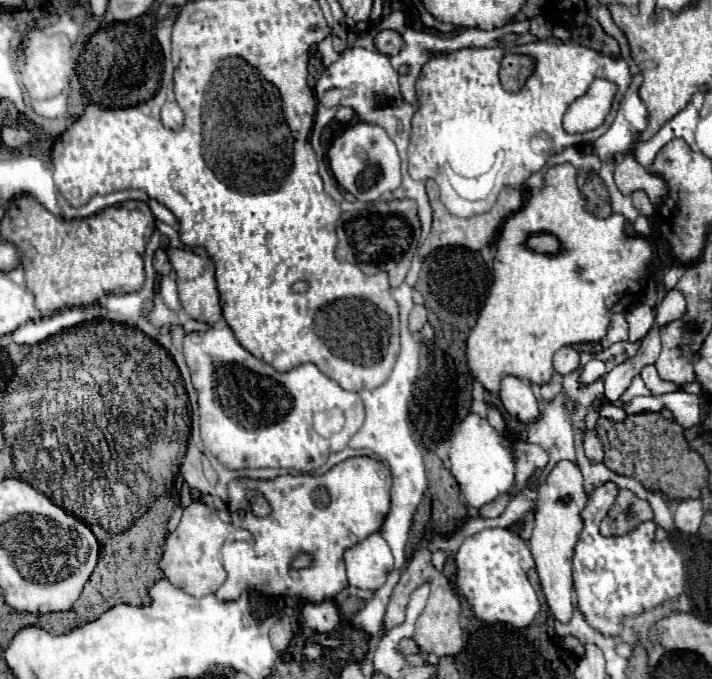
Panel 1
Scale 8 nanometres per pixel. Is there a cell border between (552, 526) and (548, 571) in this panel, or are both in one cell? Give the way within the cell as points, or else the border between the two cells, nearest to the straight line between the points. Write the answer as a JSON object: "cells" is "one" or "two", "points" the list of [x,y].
{"cells":"one","points":[[558,538]]}

